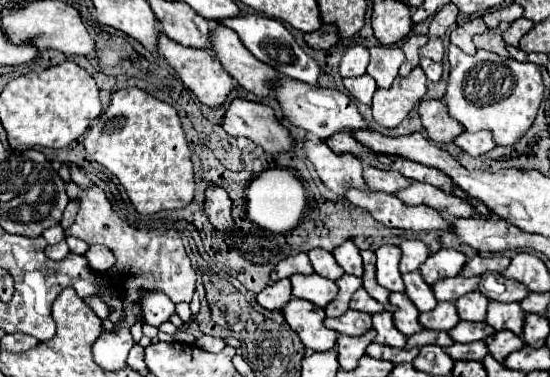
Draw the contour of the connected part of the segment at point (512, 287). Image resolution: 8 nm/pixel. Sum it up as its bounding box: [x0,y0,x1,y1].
[480,275,528,303]

